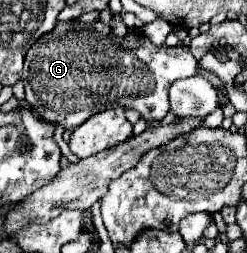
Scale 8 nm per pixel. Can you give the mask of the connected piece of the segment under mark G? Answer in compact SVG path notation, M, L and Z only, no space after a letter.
M67 21L57 23L53 31L43 35L25 55L23 83L25 83L25 101L47 121L61 125L63 129L75 129L79 123L89 119L95 113L105 109L129 107L139 111L145 121L161 121L169 111L169 87L177 79L187 79L197 73L197 59L191 55L189 47L179 43L175 47L157 47L143 33L129 31L125 39L117 37L107 25L99 25L99 31L93 31L91 23Z

